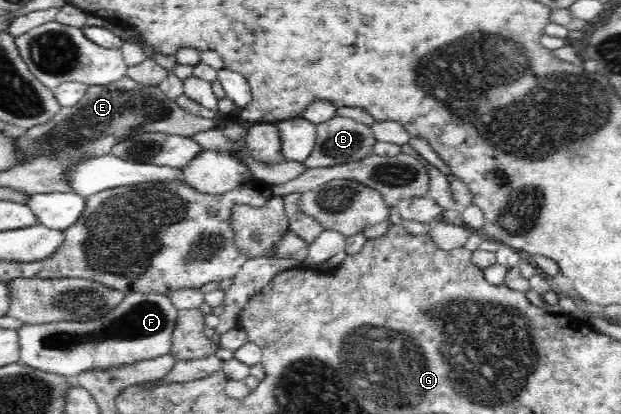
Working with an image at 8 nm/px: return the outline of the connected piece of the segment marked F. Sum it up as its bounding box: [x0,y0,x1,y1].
[19,292,178,378]

